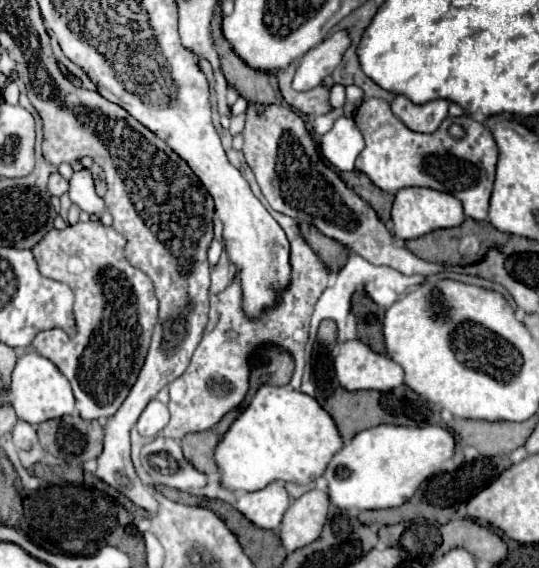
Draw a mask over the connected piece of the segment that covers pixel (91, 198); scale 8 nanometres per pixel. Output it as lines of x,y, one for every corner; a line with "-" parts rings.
88,169
74,171
74,175
70,179
68,193
70,193
72,203
76,203
82,211
86,211
90,215
102,215
104,213
104,199
96,195
94,177

